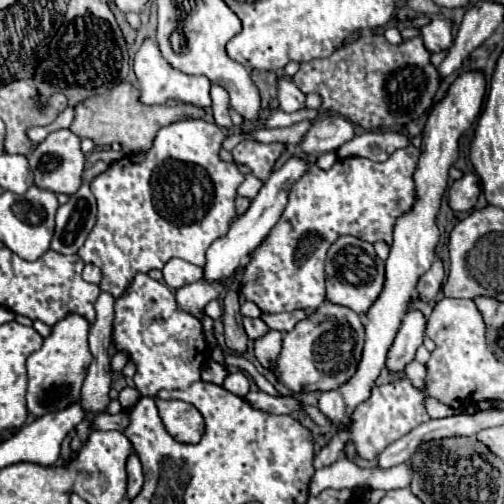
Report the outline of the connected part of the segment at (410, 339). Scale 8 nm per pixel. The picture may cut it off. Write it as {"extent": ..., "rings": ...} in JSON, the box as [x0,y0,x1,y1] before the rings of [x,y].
{"extent":[387,310,427,372],"rings":[[[409,310],[403,318],[401,330],[395,336],[395,342],[389,350],[387,368],[393,372],[403,372],[405,364],[415,358],[415,350],[423,344],[427,320],[421,310]]]}

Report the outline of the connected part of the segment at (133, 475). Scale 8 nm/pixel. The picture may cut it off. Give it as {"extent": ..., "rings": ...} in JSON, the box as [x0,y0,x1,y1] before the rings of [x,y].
{"extent":[127,454,143,500],"rings":[[[137,454],[129,456],[127,462],[127,474],[129,474],[129,484],[127,484],[127,498],[133,500],[141,488],[143,488],[143,472],[141,472],[141,462],[137,458]]]}

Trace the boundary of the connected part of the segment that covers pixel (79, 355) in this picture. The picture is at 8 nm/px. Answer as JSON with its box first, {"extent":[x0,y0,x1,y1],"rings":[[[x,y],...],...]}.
{"extent":[27,314,93,416],"rings":[[[67,314],[63,320],[51,326],[51,334],[43,340],[43,346],[27,358],[27,408],[33,416],[43,416],[55,408],[67,408],[81,396],[81,386],[93,360],[87,344],[87,334],[89,322],[79,314]]]}

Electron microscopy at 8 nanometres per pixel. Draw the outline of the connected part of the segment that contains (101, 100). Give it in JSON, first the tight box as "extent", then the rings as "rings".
{"extent":[69,82,205,154],"rings":[[[121,82],[115,86],[107,96],[93,96],[85,98],[81,104],[75,106],[75,120],[69,126],[73,134],[79,138],[89,138],[95,146],[111,146],[113,142],[121,144],[125,154],[139,154],[151,148],[155,134],[159,128],[169,126],[177,120],[185,118],[203,118],[205,110],[193,104],[175,104],[175,106],[145,106],[137,98],[137,88],[129,82]]]}

